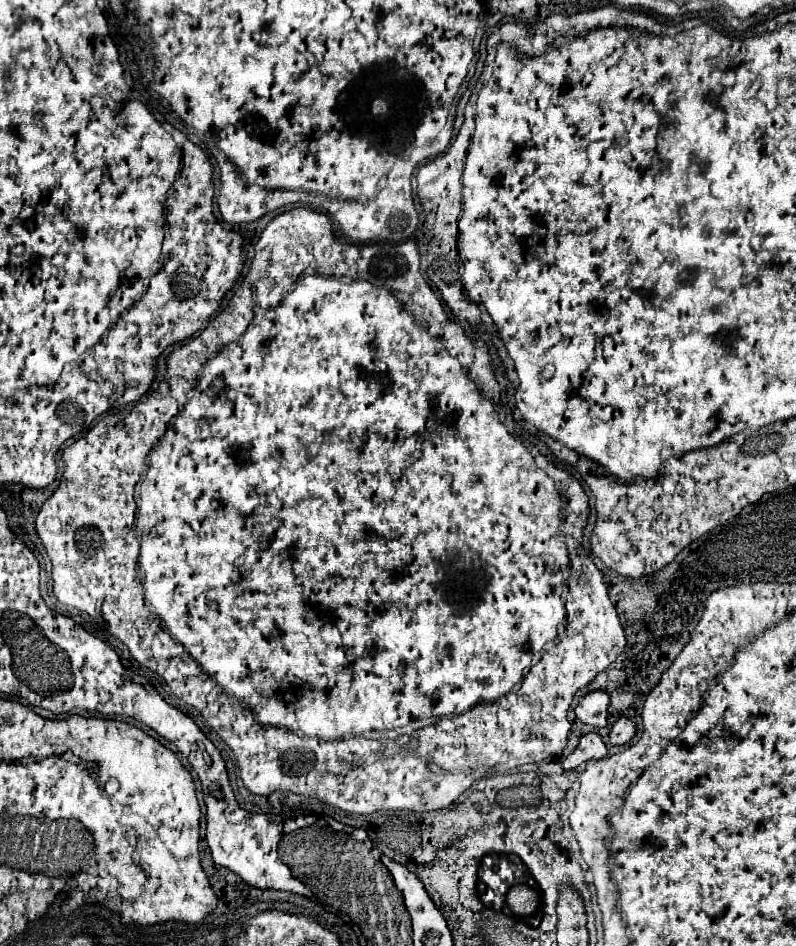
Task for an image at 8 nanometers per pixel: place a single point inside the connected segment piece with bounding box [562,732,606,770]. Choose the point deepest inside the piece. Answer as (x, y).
(591, 747)

